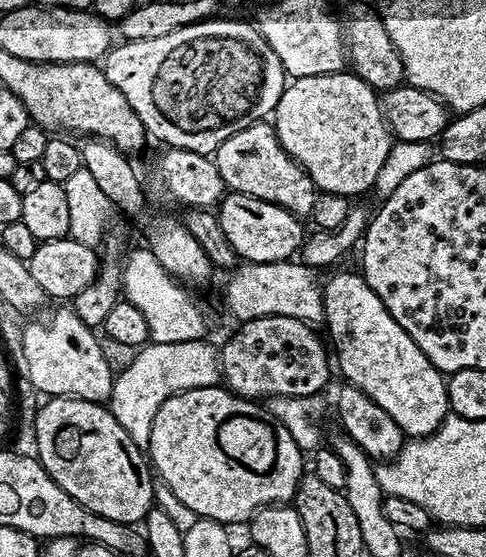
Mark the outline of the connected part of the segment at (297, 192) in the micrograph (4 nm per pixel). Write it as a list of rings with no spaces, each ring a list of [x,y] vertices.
[[[271,123],[251,124],[246,130],[226,138],[226,142],[222,142],[222,146],[216,148],[214,163],[218,174],[224,179],[225,189],[241,192],[271,204],[277,204],[301,218],[311,217],[314,210],[314,202],[318,195],[316,184],[305,174],[304,169],[290,158],[290,154],[286,154],[286,150],[282,150],[282,146],[276,137],[275,127]]]

